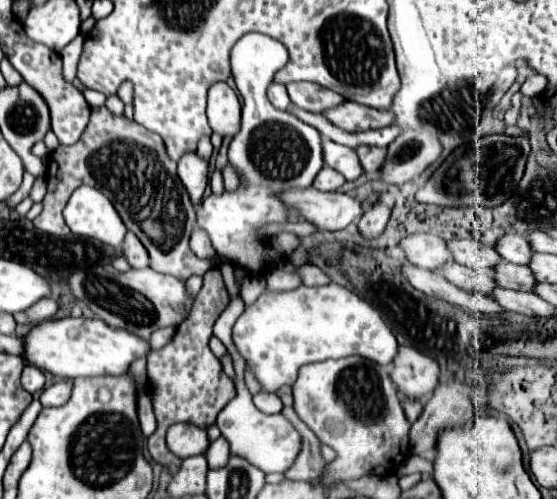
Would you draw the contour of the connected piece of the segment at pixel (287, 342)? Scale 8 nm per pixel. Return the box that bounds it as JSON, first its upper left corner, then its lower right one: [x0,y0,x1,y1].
[233,283,397,393]

